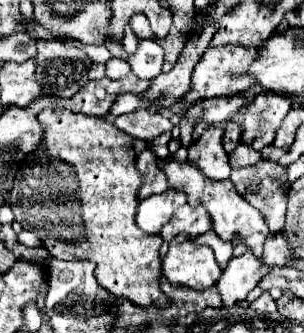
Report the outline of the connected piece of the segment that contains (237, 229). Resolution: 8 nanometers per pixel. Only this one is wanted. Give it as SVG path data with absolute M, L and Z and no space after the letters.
M168 160L166 162L166 168L164 168L166 176L168 176L168 182L172 188L180 188L186 192L188 196L188 204L190 206L198 206L202 204L208 214L210 214L210 220L212 220L212 230L218 234L218 238L226 240L226 242L232 242L234 236L240 240L240 244L248 246L252 250L254 256L262 258L262 246L264 242L272 236L270 230L266 230L266 222L264 218L260 216L260 212L256 212L256 208L252 208L232 186L230 180L220 180L220 182L214 182L214 180L208 180L204 174L198 172L198 168L190 162L184 162L184 164L176 164L174 160Z

